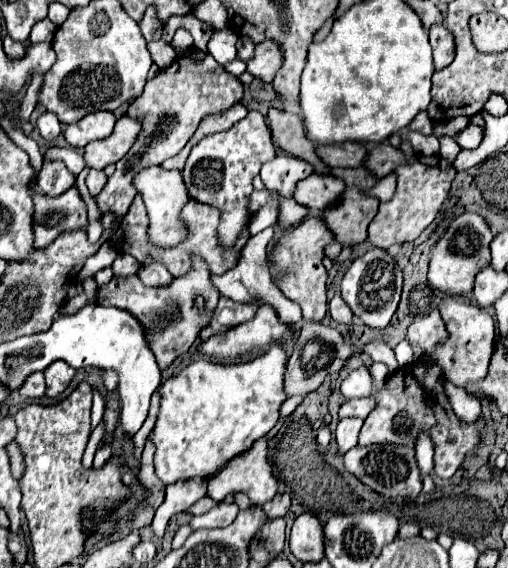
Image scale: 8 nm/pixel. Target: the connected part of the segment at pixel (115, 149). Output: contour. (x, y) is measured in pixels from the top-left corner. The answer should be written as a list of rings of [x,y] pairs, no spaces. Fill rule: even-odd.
[[[130,116],[118,118],[114,132],[108,138],[90,142],[84,148],[86,166],[96,168],[96,170],[104,170],[108,164],[116,164],[122,156],[126,156],[140,134],[140,128],[142,128],[140,122],[142,120],[134,120]]]

